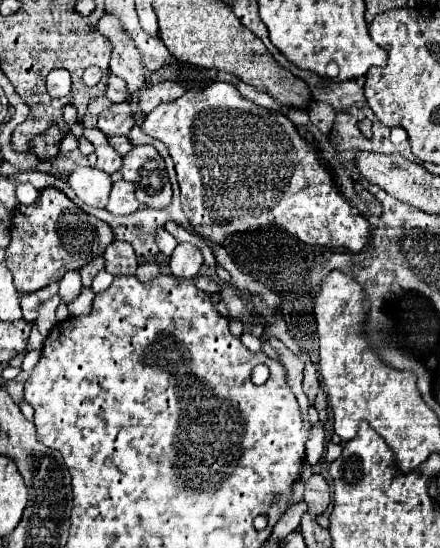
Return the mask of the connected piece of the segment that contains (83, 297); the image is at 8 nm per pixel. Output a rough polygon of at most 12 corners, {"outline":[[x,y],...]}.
{"outline":[[83,288],[81,295],[69,305],[69,315],[87,315],[95,294]]}

